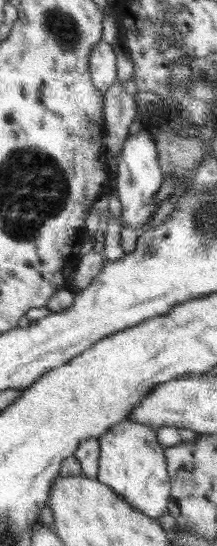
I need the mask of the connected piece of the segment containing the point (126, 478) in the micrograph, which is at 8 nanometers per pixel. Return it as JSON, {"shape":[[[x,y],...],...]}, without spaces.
{"shape":[[[125,420],[111,427],[98,441],[100,457],[96,479],[149,517],[157,519],[167,514],[170,478],[164,448],[158,443],[156,429]]]}

